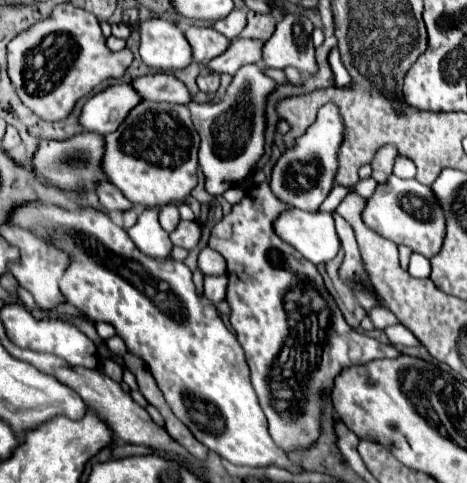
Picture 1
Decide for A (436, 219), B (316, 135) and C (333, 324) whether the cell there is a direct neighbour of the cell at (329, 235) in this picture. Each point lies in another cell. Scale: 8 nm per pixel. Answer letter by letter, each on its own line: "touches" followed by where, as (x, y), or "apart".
A: apart
B: touches (306, 210)
C: touches (290, 243)

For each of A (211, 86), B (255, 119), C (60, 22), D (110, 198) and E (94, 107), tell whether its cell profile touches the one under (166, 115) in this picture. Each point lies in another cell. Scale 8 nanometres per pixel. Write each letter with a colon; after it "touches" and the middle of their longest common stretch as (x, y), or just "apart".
A: apart
B: touches (197, 133)
C: apart
D: touches (122, 193)
E: touches (125, 118)

